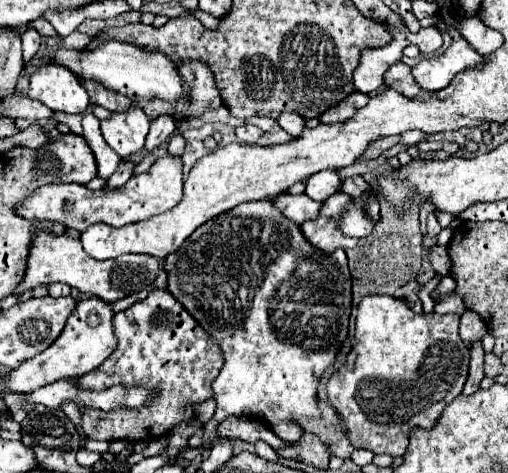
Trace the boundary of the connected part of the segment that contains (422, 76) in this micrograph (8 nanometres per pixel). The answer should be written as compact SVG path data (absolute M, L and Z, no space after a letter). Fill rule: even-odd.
M440 19L434 23L434 27L450 33L452 45L446 49L444 55L436 57L436 59L420 61L418 65L412 67L410 73L414 77L414 83L418 83L418 87L426 93L448 87L450 81L456 77L456 73L460 73L466 67L476 67L478 63L484 61L484 57L480 53L476 53L470 47L470 43L454 27L448 27Z

